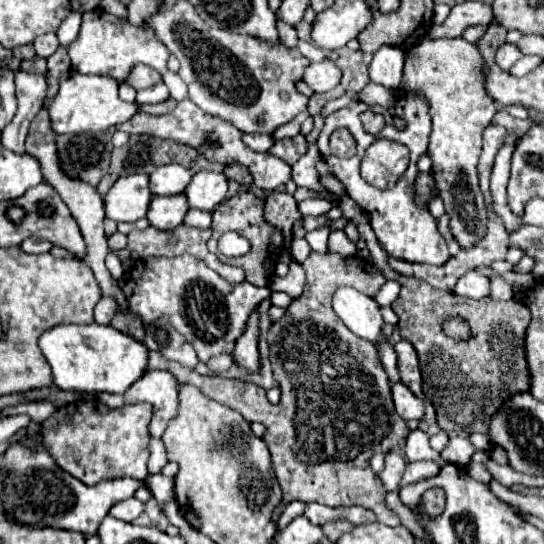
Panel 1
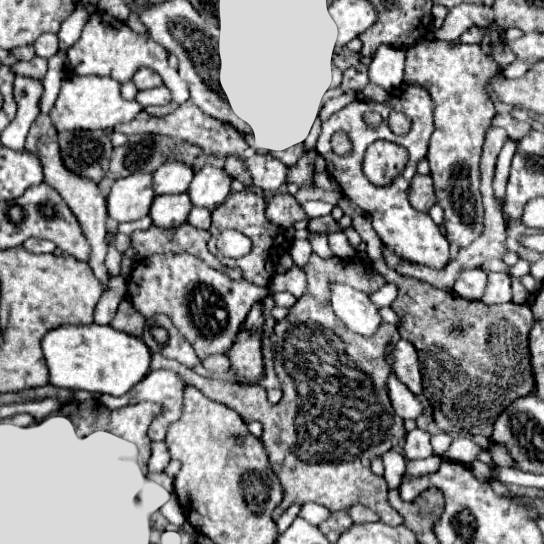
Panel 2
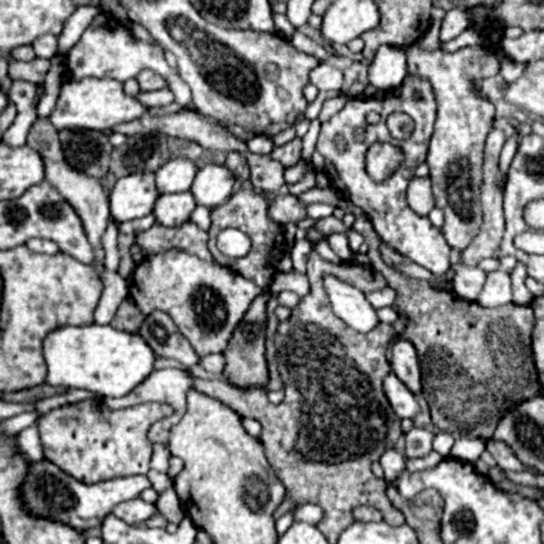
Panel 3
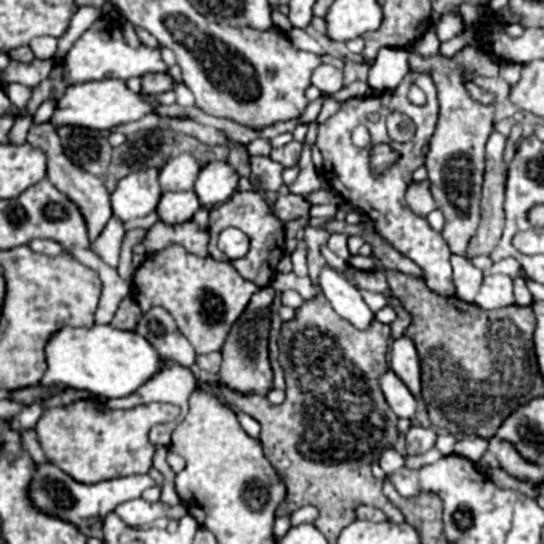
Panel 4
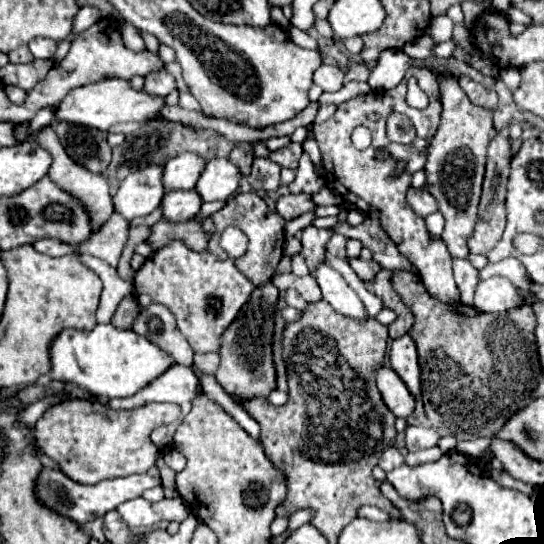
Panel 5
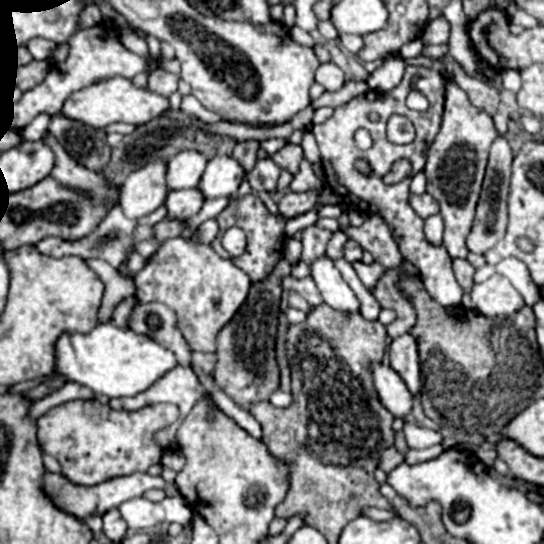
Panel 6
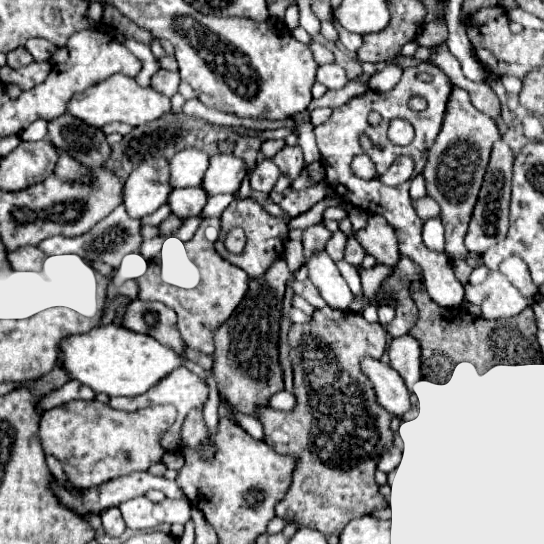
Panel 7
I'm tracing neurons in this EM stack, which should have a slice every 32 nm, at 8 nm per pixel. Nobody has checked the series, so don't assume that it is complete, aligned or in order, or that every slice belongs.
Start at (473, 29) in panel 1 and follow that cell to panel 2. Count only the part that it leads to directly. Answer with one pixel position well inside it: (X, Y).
(472, 36)

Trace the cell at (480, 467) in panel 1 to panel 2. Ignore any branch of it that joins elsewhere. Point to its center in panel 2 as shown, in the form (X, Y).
(480, 470)

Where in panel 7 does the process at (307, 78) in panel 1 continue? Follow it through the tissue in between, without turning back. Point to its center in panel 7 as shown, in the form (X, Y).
(334, 77)

